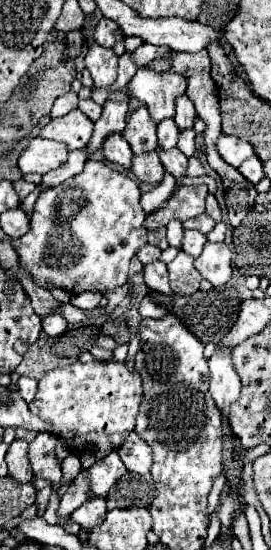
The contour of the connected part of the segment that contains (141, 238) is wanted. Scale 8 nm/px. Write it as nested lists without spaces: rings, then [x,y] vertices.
[[[88,160],[84,170],[66,180],[60,186],[42,192],[34,204],[34,214],[30,218],[30,230],[18,240],[18,266],[26,270],[32,280],[42,288],[62,288],[72,296],[82,292],[108,292],[124,286],[128,280],[128,266],[136,250],[140,250],[146,240],[146,228],[142,226],[146,214],[140,206],[140,188],[122,172],[114,170],[106,162]]]

